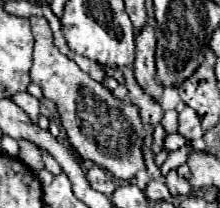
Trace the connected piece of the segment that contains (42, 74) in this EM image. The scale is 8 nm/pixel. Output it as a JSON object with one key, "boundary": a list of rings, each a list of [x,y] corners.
{"boundary":[[[31,17],[31,29],[35,35],[35,51],[30,70],[31,81],[41,86],[43,96],[53,101],[59,109],[59,121],[71,139],[75,151],[93,161],[95,165],[107,169],[117,179],[129,181],[143,169],[141,143],[145,129],[141,125],[141,117],[135,105],[125,101],[117,101],[109,89],[101,83],[93,81],[87,73],[83,73],[75,61],[59,53],[53,45],[53,33],[45,17]]]}

